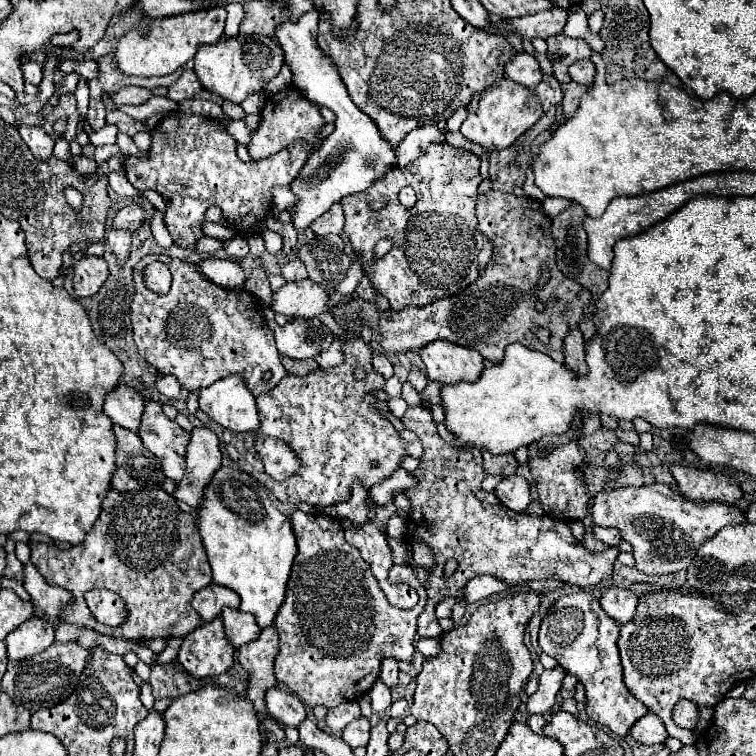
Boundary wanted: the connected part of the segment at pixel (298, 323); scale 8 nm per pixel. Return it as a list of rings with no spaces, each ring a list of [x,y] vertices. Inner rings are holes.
[[[293,318],[285,326],[279,326],[275,320],[267,320],[267,324],[273,330],[279,354],[283,354],[287,358],[293,358],[293,360],[315,358],[321,350],[325,350],[325,346],[329,346],[333,342],[331,330],[321,320],[317,320],[317,318],[309,318],[309,320],[307,318]]]

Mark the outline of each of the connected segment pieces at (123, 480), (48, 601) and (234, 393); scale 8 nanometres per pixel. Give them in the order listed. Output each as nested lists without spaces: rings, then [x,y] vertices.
[[[113,426],[117,438],[117,468],[111,478],[111,488],[129,492],[141,488],[159,488],[159,482],[165,480],[161,474],[161,464],[145,446],[137,432]]]
[[[31,562],[23,566],[23,584],[25,590],[31,594],[33,604],[45,612],[45,622],[57,628],[57,624],[61,624],[61,618],[57,618],[57,610],[61,610],[61,606],[65,606],[65,602],[69,602],[73,594],[69,594],[65,588],[47,584]]]
[[[237,374],[203,388],[199,392],[199,408],[211,420],[233,432],[249,432],[259,426],[255,398]]]

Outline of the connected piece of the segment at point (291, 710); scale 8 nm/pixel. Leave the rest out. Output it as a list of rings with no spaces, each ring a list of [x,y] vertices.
[[[279,688],[267,690],[267,710],[275,720],[281,720],[285,726],[297,728],[307,718],[303,702],[297,696]]]

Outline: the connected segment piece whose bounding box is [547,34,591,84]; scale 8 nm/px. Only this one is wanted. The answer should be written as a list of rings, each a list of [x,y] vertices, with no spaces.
[[[555,34],[553,38],[547,40],[547,58],[553,64],[555,78],[561,84],[565,84],[565,82],[571,82],[569,72],[567,72],[569,66],[575,60],[591,58],[591,48],[587,46],[585,40],[573,40],[565,34]]]

